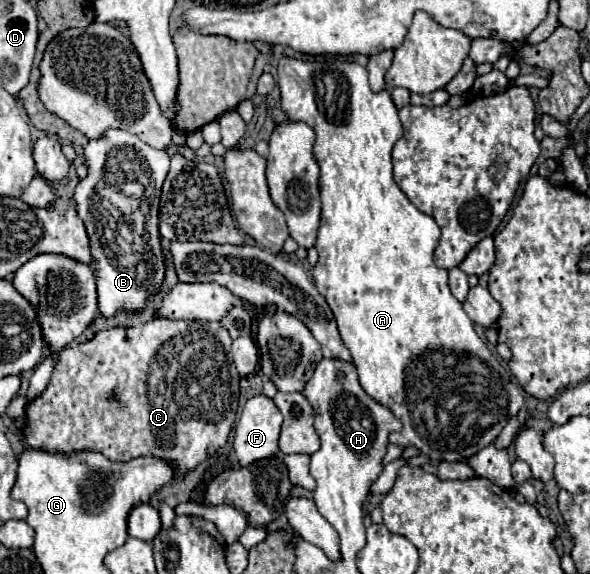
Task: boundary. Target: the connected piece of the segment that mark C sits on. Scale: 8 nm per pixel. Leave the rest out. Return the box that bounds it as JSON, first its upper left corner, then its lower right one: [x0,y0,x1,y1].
[24,319,240,477]

